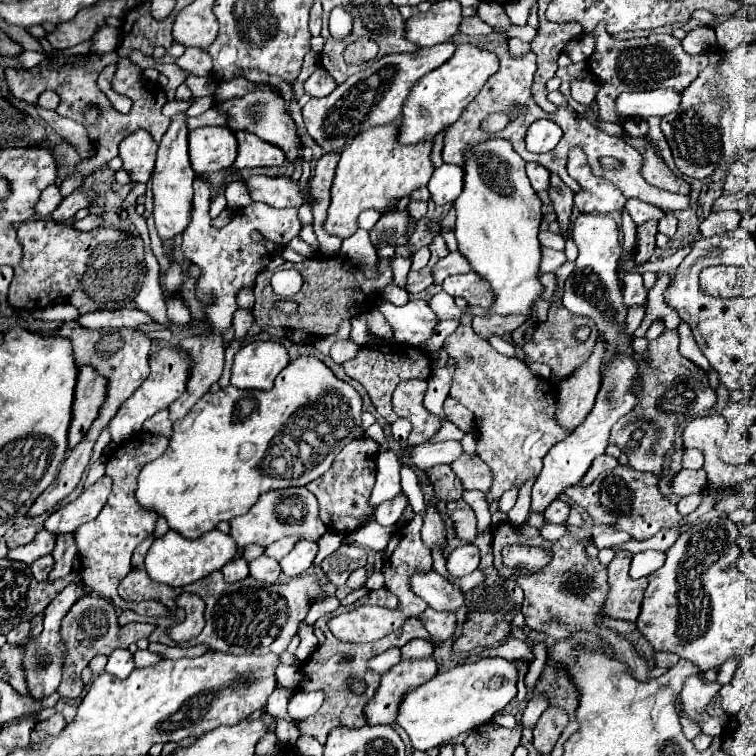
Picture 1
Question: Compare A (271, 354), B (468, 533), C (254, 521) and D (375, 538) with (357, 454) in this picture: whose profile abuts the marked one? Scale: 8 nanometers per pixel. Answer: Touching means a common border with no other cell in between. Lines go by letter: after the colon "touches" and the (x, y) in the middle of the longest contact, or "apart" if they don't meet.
A: apart
B: apart
C: touches (318, 512)
D: touches (360, 527)

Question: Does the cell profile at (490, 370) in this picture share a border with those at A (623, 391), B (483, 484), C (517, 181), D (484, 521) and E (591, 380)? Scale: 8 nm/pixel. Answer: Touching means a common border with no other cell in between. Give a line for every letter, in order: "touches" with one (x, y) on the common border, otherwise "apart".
A: touches (547, 453)
B: touches (490, 471)
C: touches (465, 311)
D: touches (486, 499)
E: touches (555, 411)

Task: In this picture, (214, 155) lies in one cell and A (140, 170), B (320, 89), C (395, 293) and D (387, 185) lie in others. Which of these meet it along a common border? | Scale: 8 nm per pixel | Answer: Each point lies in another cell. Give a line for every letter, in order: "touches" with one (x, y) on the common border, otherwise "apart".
A: apart
B: apart
C: apart
D: apart

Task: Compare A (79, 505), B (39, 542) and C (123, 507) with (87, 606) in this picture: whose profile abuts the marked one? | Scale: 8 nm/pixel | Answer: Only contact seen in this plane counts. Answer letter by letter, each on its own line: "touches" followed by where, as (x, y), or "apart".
A: apart
B: apart
C: touches (106, 598)

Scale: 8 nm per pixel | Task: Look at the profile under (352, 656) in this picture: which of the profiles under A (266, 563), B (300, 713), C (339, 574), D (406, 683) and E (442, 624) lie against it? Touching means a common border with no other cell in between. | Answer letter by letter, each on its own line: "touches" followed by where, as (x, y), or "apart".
A: apart
B: touches (320, 706)
C: apart
D: touches (370, 700)
E: touches (425, 628)

